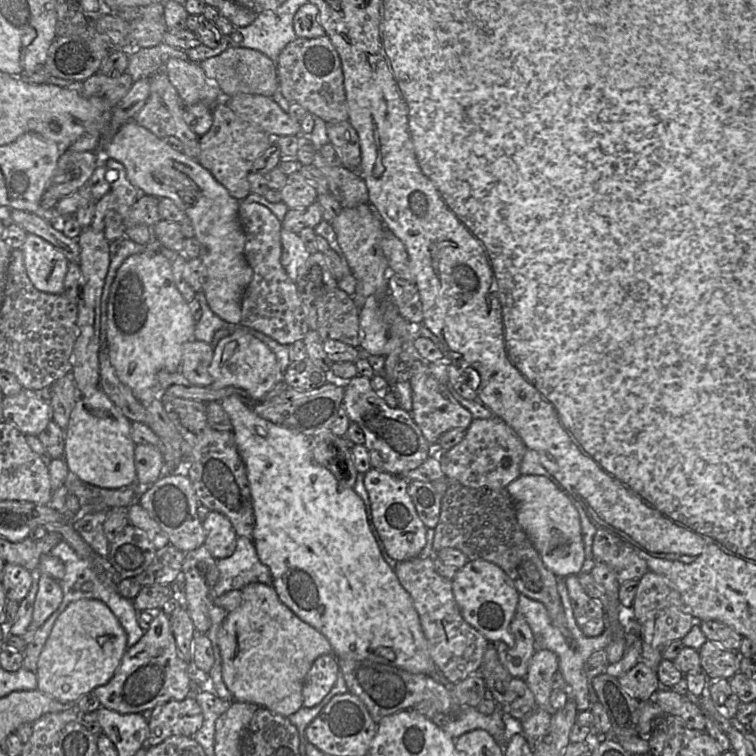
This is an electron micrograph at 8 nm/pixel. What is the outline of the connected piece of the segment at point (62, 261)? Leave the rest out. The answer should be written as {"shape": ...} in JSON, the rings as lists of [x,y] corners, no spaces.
{"shape":[[[28,233],[20,248],[27,275],[41,292],[62,294],[69,261],[53,244],[42,237]]]}

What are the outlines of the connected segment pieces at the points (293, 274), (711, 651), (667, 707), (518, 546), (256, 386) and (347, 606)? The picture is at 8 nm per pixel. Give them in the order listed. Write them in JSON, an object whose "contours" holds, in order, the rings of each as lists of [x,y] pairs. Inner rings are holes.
{"contours":[[[[282,228],[281,264],[290,280],[297,283],[304,275],[304,267],[310,257],[298,234]]],[[[707,640],[698,650],[702,671],[710,679],[730,679],[740,672],[741,654]]],[[[660,687],[650,700],[655,702],[664,714],[681,718],[690,728],[705,730],[705,715],[696,703],[696,698],[680,695],[671,688]]],[[[447,479],[448,487],[441,500],[441,512],[433,541],[437,553],[450,547],[462,551],[469,560],[487,560],[499,566],[511,579],[516,590],[541,602],[553,627],[567,625],[557,591],[557,576],[543,563],[541,556],[517,522],[515,505],[506,488],[471,488],[455,479]]],[[[239,328],[234,329],[230,335],[218,342],[208,371],[214,380],[209,386],[212,389],[237,387],[247,391],[255,400],[259,401],[263,400],[267,393],[283,380],[283,373],[280,371],[273,351],[264,342]],[[232,341],[237,343],[237,347],[232,356],[226,362],[222,362],[223,352],[227,344]]],[[[236,395],[224,398],[220,401],[220,404],[233,425],[235,443],[246,468],[255,516],[253,542],[256,552],[260,561],[269,568],[273,579],[272,586],[280,600],[302,621],[318,630],[328,639],[332,647],[332,654],[336,658],[371,660],[389,664],[415,674],[431,675],[436,673],[437,667],[430,656],[428,643],[412,598],[400,584],[395,571],[384,560],[370,530],[365,504],[361,497],[358,496],[354,489],[342,486],[327,468],[314,460],[311,451],[311,437],[260,417],[253,411],[252,407],[242,402]]]]}

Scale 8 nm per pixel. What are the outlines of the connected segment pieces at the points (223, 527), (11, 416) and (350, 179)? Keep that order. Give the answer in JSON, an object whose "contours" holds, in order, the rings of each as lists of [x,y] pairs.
{"contours":[[[[210,511],[203,521],[204,546],[215,559],[230,557],[237,545],[238,535],[231,521],[217,511]]],[[[23,389],[2,401],[3,421],[14,425],[24,435],[38,436],[53,420],[53,410],[40,392]]],[[[315,151],[312,165],[324,175],[328,182],[330,194],[333,195],[342,208],[369,204],[368,190],[358,171],[352,171],[343,166],[328,166],[320,151]]]]}

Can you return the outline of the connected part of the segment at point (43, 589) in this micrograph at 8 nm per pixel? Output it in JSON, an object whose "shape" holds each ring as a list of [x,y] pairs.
{"shape":[[[40,572],[31,623],[36,627],[41,627],[58,609],[62,600],[63,591],[59,582],[48,574]]]}

